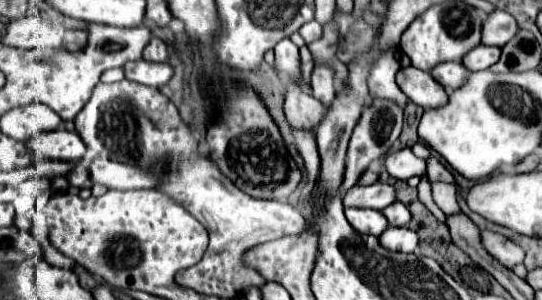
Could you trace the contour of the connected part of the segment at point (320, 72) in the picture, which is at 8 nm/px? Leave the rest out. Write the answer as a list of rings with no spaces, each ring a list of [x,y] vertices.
[[[324,65],[314,67],[314,71],[312,71],[312,97],[316,97],[324,105],[326,111],[328,111],[328,107],[332,107],[332,103],[336,99],[332,69],[328,69]]]

